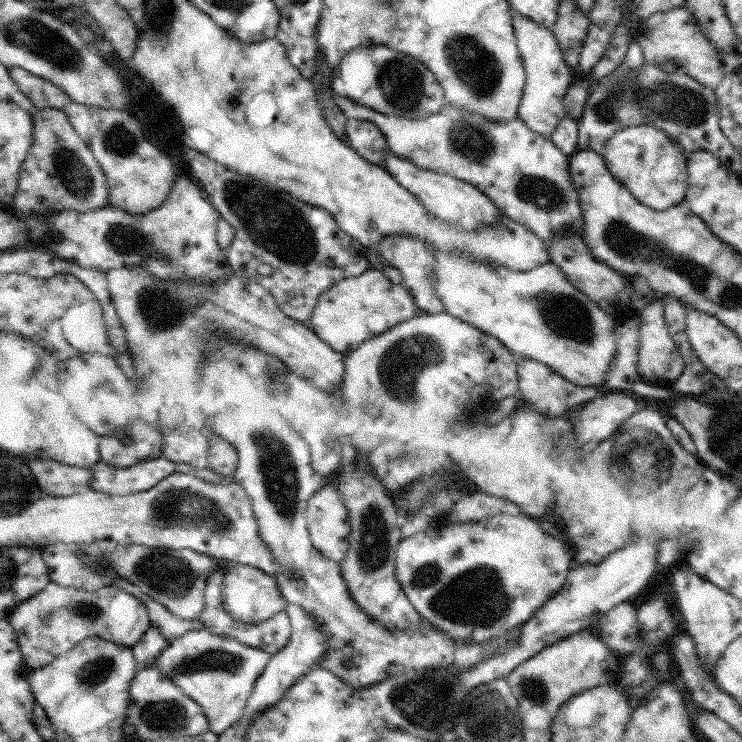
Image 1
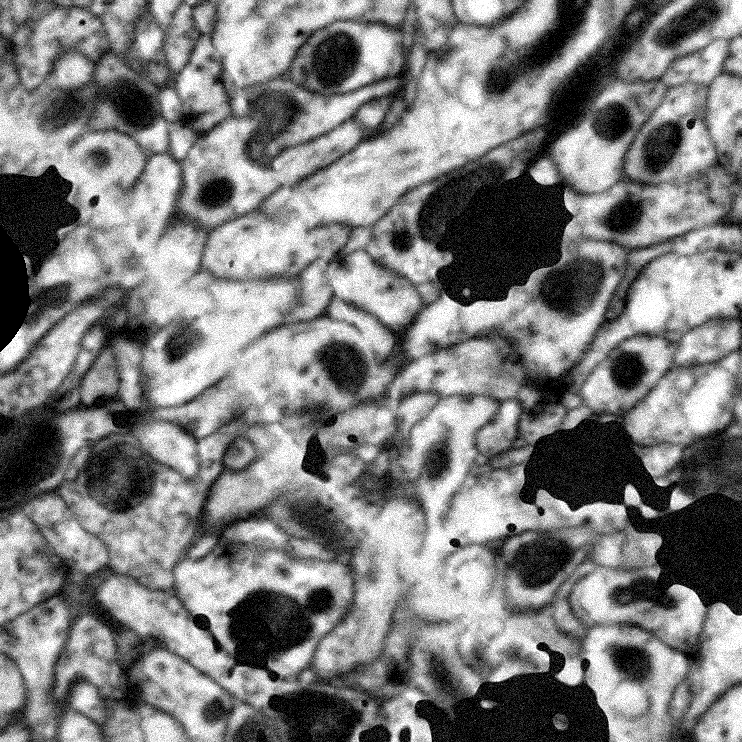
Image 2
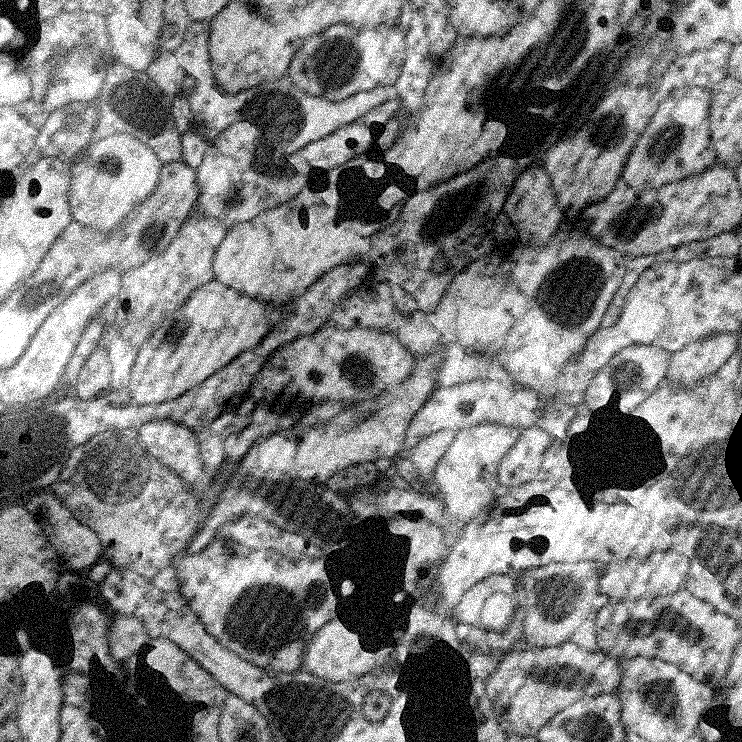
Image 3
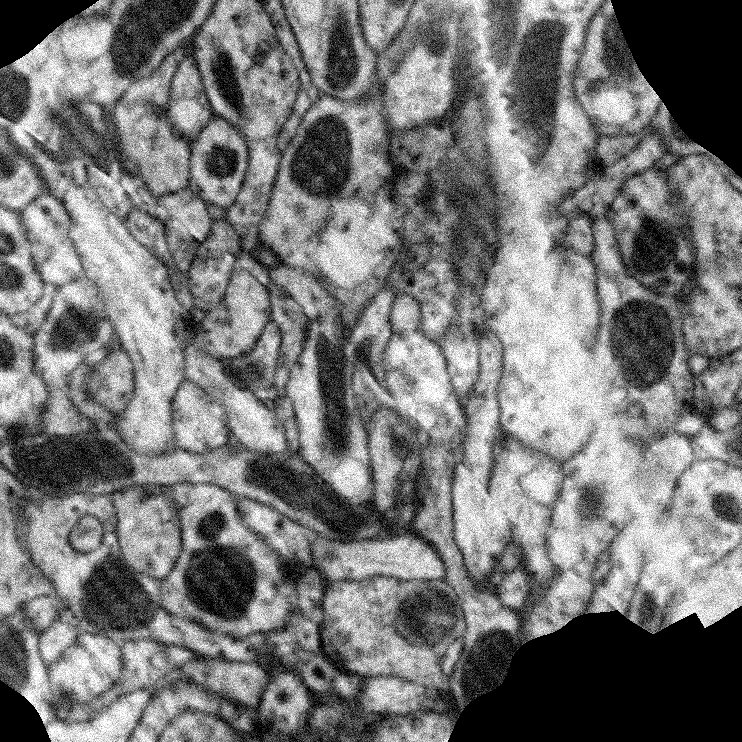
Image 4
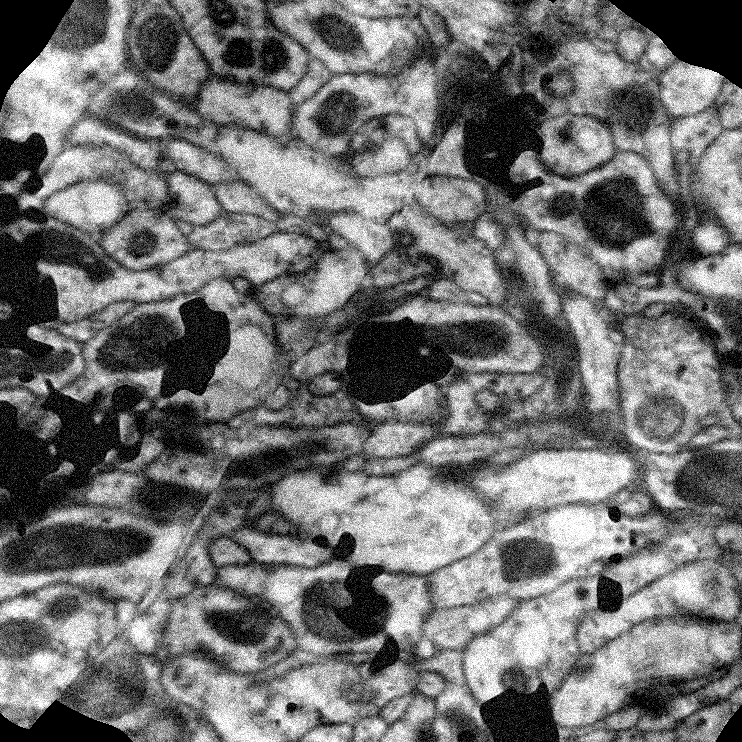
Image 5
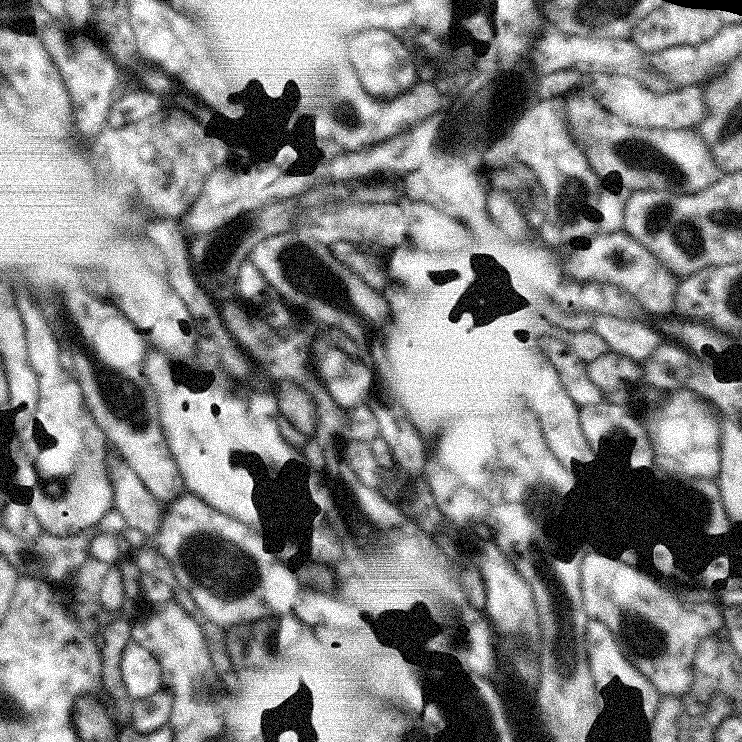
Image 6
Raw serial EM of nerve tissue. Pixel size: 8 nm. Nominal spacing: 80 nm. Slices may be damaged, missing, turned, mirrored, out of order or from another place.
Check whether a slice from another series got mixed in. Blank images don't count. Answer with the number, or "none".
none

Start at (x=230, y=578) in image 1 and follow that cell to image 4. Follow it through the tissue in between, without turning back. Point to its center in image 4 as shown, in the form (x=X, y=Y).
(x=110, y=383)

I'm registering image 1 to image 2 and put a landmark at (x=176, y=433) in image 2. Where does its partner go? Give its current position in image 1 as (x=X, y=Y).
(x=586, y=415)

